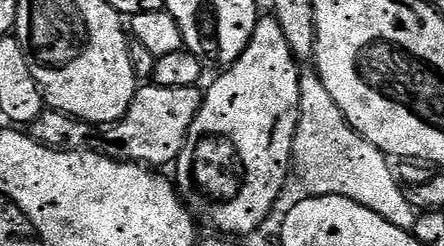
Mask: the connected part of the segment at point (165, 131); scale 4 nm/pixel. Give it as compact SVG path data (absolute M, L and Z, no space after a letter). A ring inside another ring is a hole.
M144 83L137 88L124 118L113 125L92 125L48 107L38 115L38 119L32 121L30 135L38 144L47 145L49 149L85 149L109 157L112 161L130 161L145 167L171 166L184 150L201 100L201 90L195 85L162 87Z

